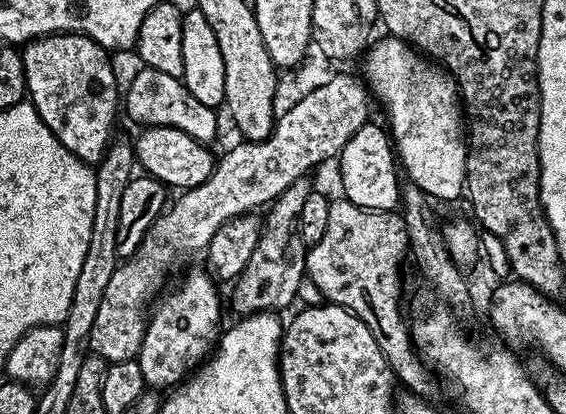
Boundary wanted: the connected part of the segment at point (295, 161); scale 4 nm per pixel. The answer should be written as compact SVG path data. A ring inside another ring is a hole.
M338 72L329 83L311 91L286 114L278 116L268 139L242 140L241 145L231 146L222 157L220 154L209 178L199 183L199 187L184 190L178 196L181 198L155 219L137 252L118 264L104 288L103 301L89 335L88 348L96 356L106 363L134 360L143 343L147 314L155 298L166 288L169 272L183 264L189 253L205 251L225 221L252 214L260 205L268 206L291 183L312 174L316 165L332 157L334 160L340 154L351 135L370 120L371 93L358 78L357 81Z

